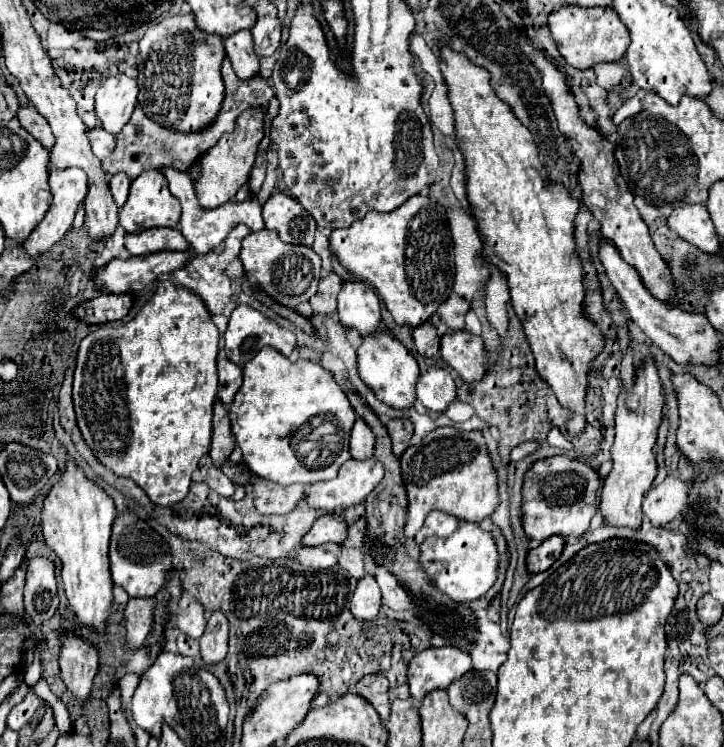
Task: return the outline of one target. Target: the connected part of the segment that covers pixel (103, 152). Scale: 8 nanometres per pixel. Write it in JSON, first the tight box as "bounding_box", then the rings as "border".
{"bounding_box":[87,127,115,159],"border":[[[93,127],[87,131],[89,133],[89,141],[91,141],[91,149],[99,159],[105,159],[107,155],[113,153],[115,147],[115,137],[111,133],[107,133],[101,127]]]}

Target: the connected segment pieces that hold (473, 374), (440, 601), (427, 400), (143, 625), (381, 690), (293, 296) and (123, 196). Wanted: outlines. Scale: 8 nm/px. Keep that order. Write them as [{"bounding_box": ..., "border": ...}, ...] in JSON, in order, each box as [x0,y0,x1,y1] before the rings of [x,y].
[{"bounding_box":[441,331,487,383],"border":[[[449,331],[441,337],[441,357],[467,383],[477,383],[487,371],[483,339],[469,331]]]},{"bounding_box":[349,393,475,653],"border":[[[349,393],[349,401],[351,401],[355,413],[361,415],[369,423],[373,433],[377,435],[375,457],[381,459],[381,463],[385,467],[383,481],[365,499],[365,521],[367,521],[365,537],[369,539],[369,549],[367,551],[371,553],[371,557],[373,557],[373,561],[377,565],[385,567],[389,573],[393,573],[399,579],[399,583],[403,587],[407,587],[407,593],[411,595],[411,599],[413,599],[423,623],[431,629],[431,633],[443,637],[447,641],[447,645],[469,653],[471,643],[473,643],[473,635],[475,635],[475,617],[473,617],[471,607],[467,603],[455,603],[447,595],[441,595],[433,587],[433,583],[429,583],[429,575],[425,575],[425,569],[419,563],[419,545],[415,543],[415,539],[407,539],[403,535],[405,511],[407,511],[407,495],[405,495],[405,485],[403,485],[403,479],[401,479],[399,459],[391,451],[389,433],[387,433],[385,425],[379,421],[379,417],[367,405],[363,405],[363,399],[359,395]]]},{"bounding_box":[417,367,457,413],"border":[[[429,367],[417,381],[417,399],[431,411],[443,413],[457,397],[451,373],[441,367]]]},{"bounding_box":[125,597,155,649],"border":[[[133,597],[129,599],[125,607],[125,641],[129,649],[139,649],[143,647],[147,635],[153,629],[153,609],[155,609],[155,599],[143,599],[143,597]]]},{"bounding_box":[355,673,391,723],"border":[[[375,673],[375,675],[365,675],[357,685],[355,685],[357,693],[361,697],[365,697],[381,715],[381,721],[387,723],[389,721],[389,713],[391,713],[391,701],[389,701],[389,681],[385,675]]]},{"bounding_box":[239,229,321,309],"border":[[[263,229],[257,233],[249,233],[243,239],[243,249],[239,253],[239,259],[243,263],[245,275],[255,279],[265,293],[269,293],[277,303],[289,309],[295,309],[301,301],[309,301],[317,293],[319,271],[321,271],[319,255],[309,247],[283,243],[275,231]]]},{"bounding_box":[109,173,131,207],"border":[[[117,173],[109,179],[109,187],[111,187],[111,193],[115,197],[115,203],[119,207],[123,207],[123,203],[127,201],[127,195],[129,195],[129,187],[131,187],[131,179],[125,175],[125,173]]]}]

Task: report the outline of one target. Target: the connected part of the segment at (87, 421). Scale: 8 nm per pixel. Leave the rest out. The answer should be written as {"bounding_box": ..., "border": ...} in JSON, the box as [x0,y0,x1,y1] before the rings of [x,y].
{"bounding_box":[73,281,219,507],"border":[[[159,281],[157,291],[153,299],[135,315],[131,323],[119,325],[119,327],[109,327],[109,325],[99,325],[95,333],[87,335],[81,341],[79,355],[77,355],[77,369],[75,369],[75,381],[73,381],[73,403],[75,403],[75,415],[77,415],[77,425],[81,429],[81,435],[93,455],[99,459],[101,465],[105,465],[109,471],[113,471],[119,477],[129,477],[133,479],[145,493],[147,497],[161,507],[169,507],[173,503],[179,503],[185,499],[189,485],[191,485],[191,473],[197,469],[199,459],[209,451],[211,445],[211,411],[213,411],[213,401],[217,395],[217,359],[219,351],[219,331],[211,321],[211,315],[203,301],[189,293],[187,289],[177,289],[169,281]]]}

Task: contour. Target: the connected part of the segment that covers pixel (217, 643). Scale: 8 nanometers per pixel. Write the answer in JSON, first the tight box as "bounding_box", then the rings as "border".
{"bounding_box":[201,611,229,663],"border":[[[221,611],[211,613],[207,621],[207,629],[201,641],[201,657],[205,663],[219,663],[227,655],[227,639],[229,639],[229,623]]]}

